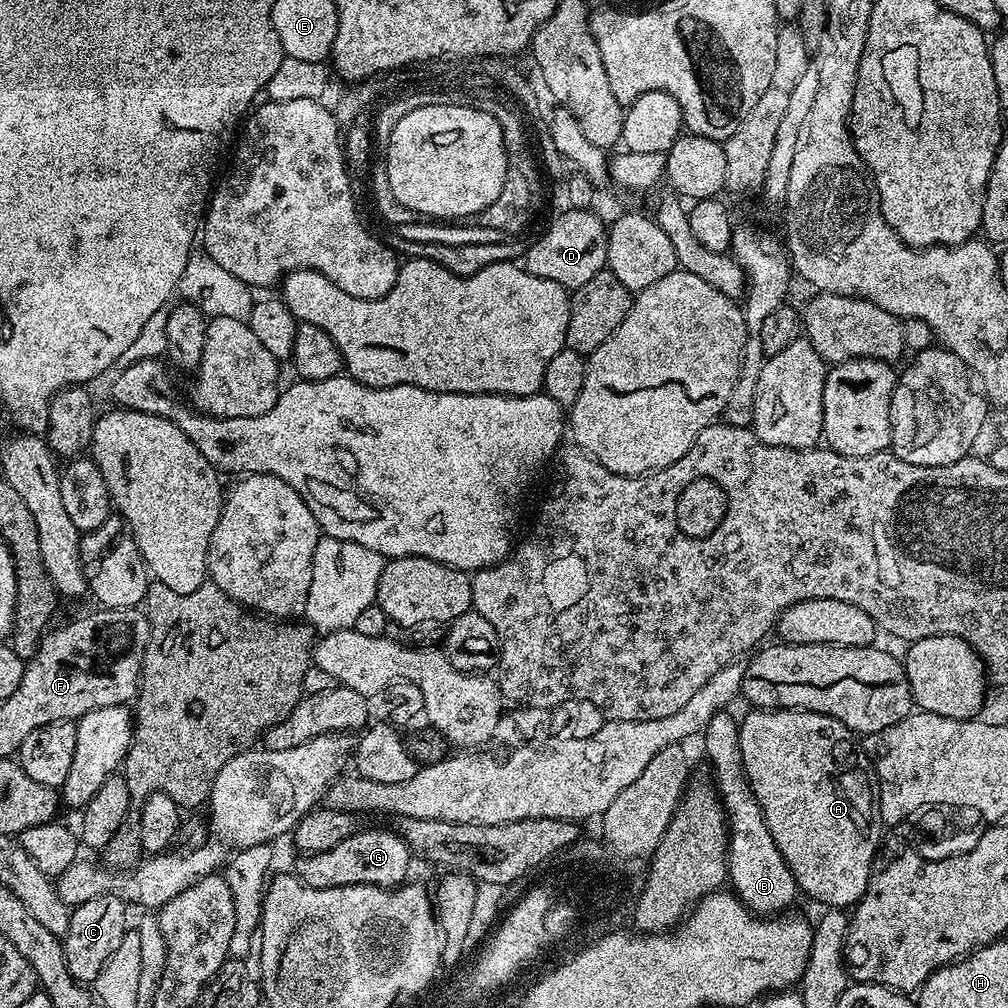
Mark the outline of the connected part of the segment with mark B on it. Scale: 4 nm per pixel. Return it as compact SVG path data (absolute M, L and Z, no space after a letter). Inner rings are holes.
M725 710L714 714L702 733L704 752L712 763L716 774L714 786L720 794L720 803L724 806L724 815L728 817L728 863L726 880L731 891L754 914L784 914L798 897L796 879L786 866L786 858L774 846L770 830L766 826L764 811L758 798L744 775L742 750L740 749L740 726L737 717Z

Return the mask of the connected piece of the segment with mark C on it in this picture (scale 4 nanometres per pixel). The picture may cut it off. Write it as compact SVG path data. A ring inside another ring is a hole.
M117 896L90 898L90 902L82 902L71 909L69 928L63 934L62 943L68 973L73 980L88 986L102 974L102 966L110 962L110 954L118 950L118 942L122 942L125 932L129 931L127 910L125 901Z

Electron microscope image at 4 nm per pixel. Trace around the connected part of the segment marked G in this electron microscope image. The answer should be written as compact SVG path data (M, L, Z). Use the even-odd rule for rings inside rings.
M361 827L350 838L338 842L334 850L313 856L301 855L294 868L300 881L311 888L333 888L373 884L379 888L395 888L407 881L410 853L406 842L395 830Z

